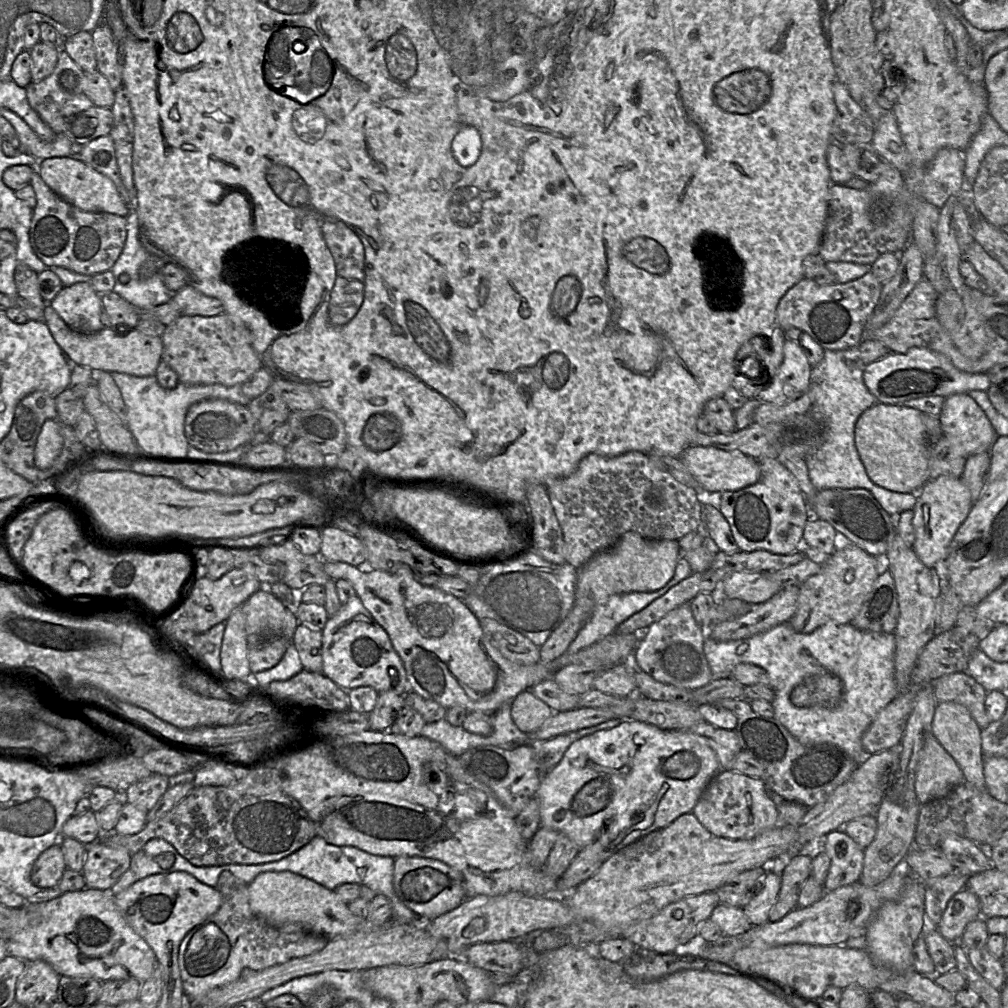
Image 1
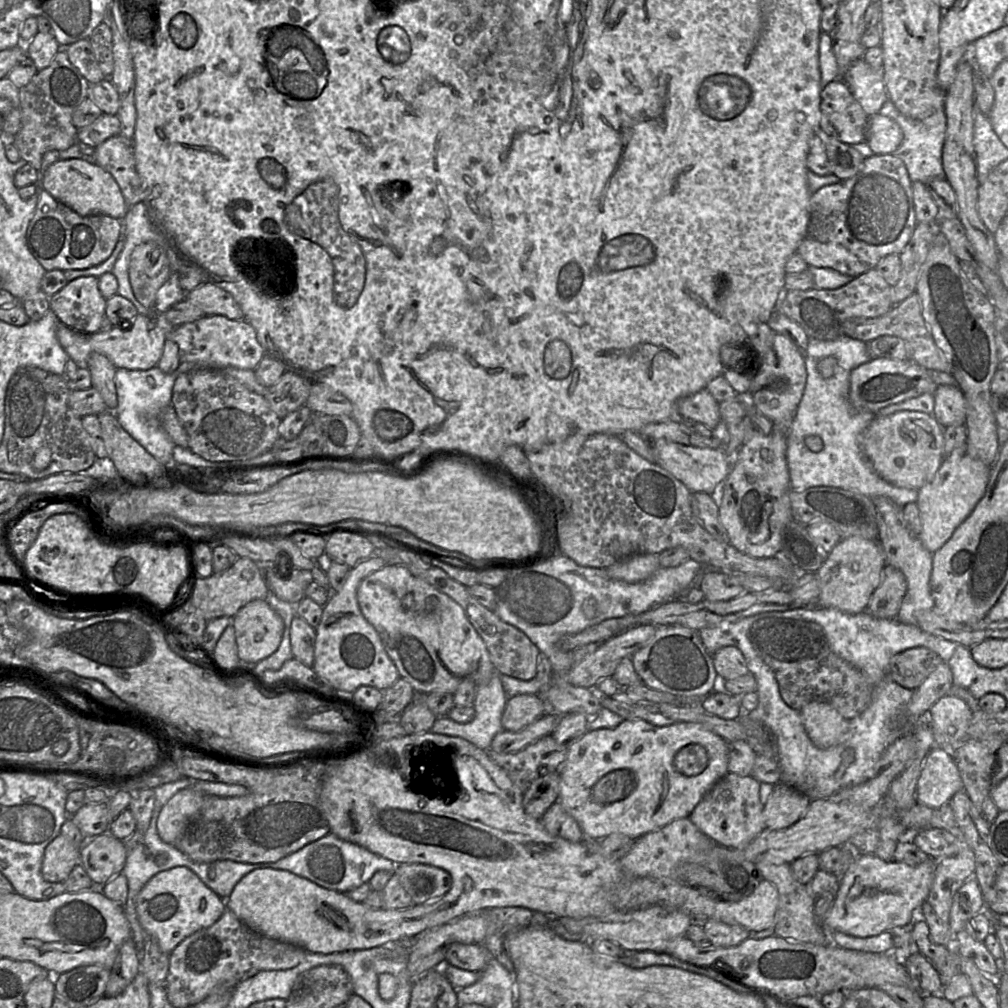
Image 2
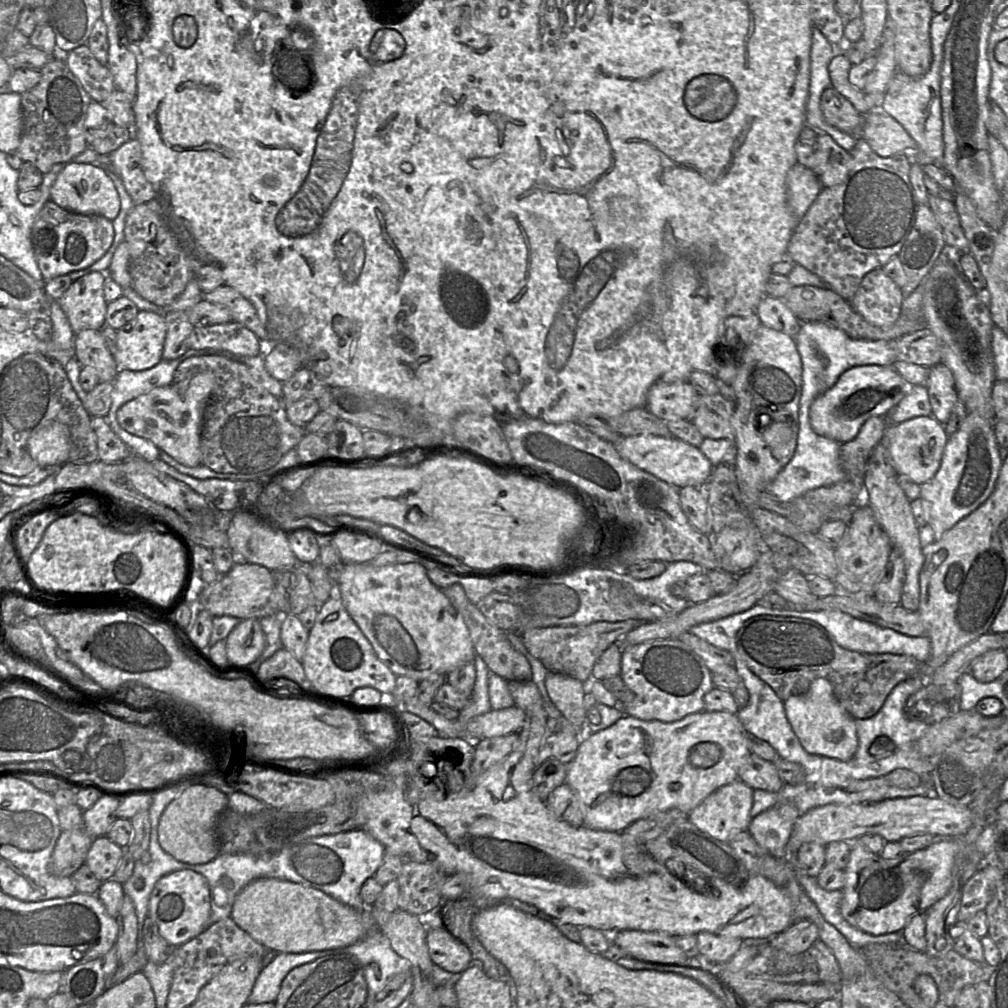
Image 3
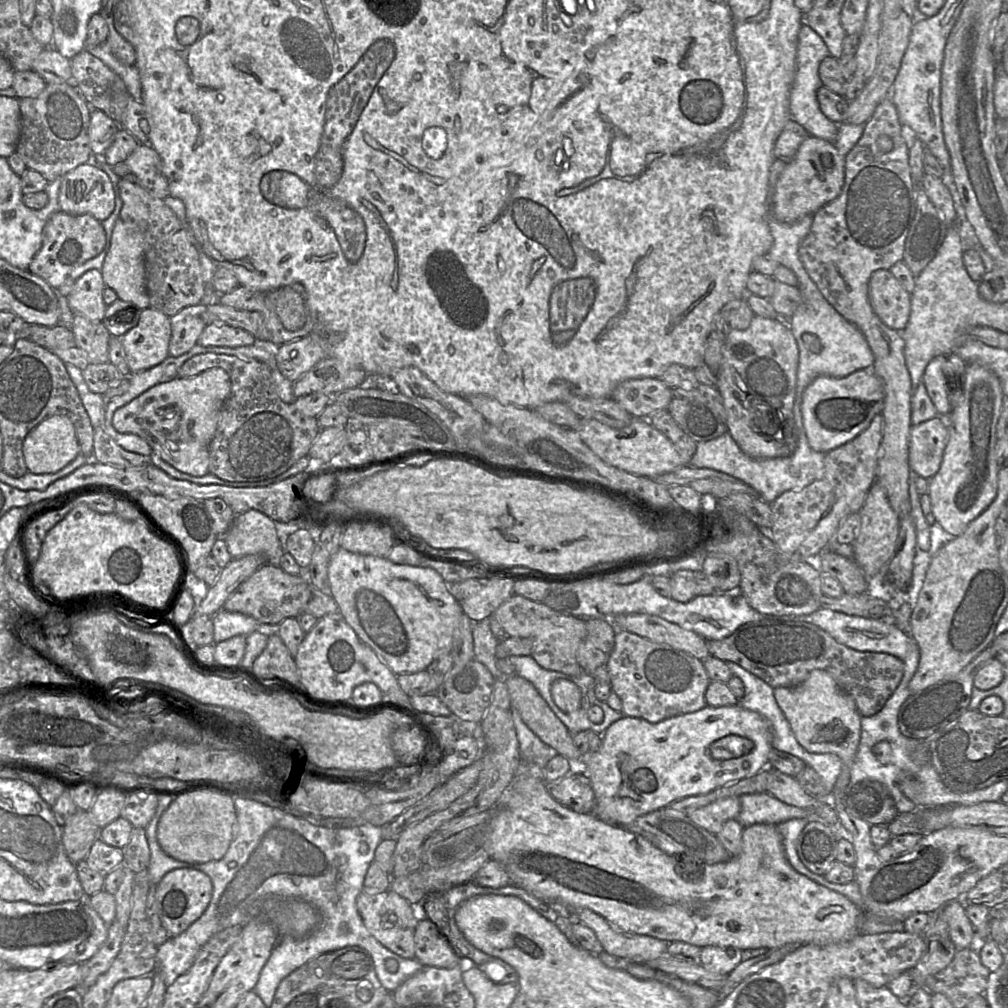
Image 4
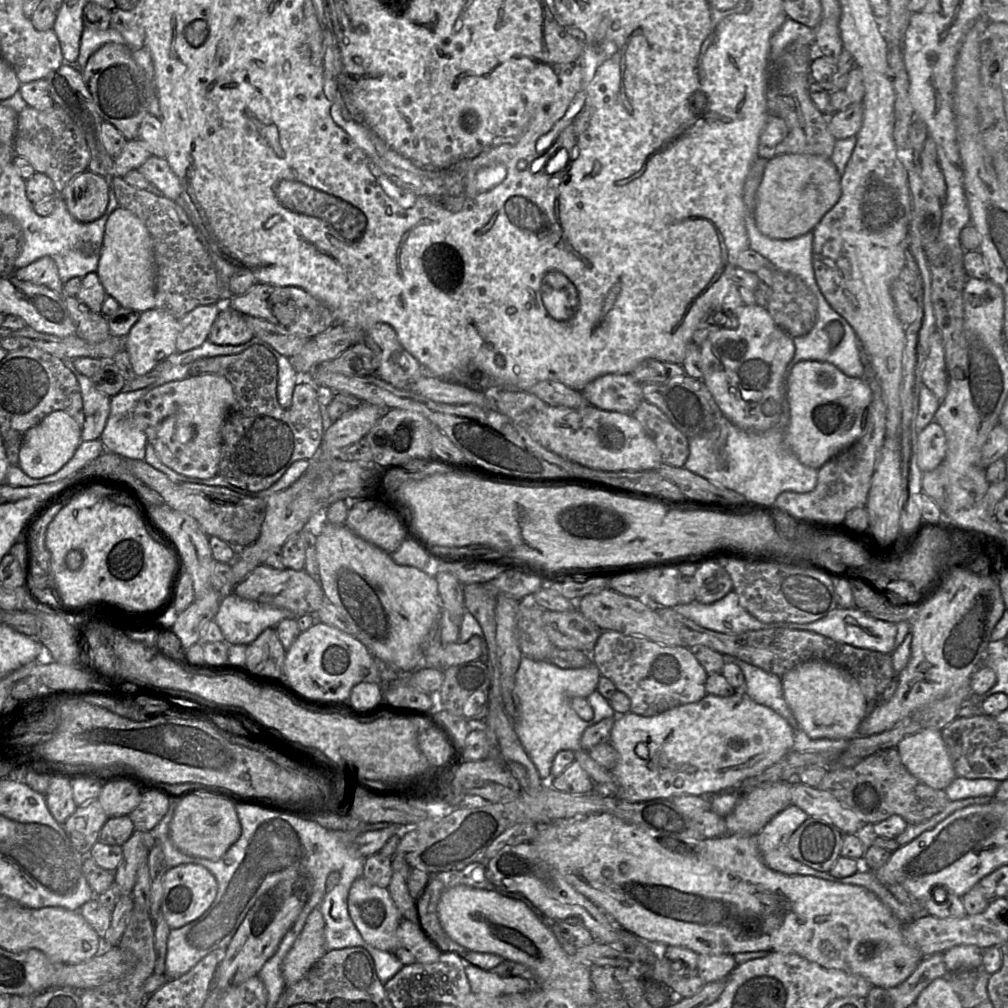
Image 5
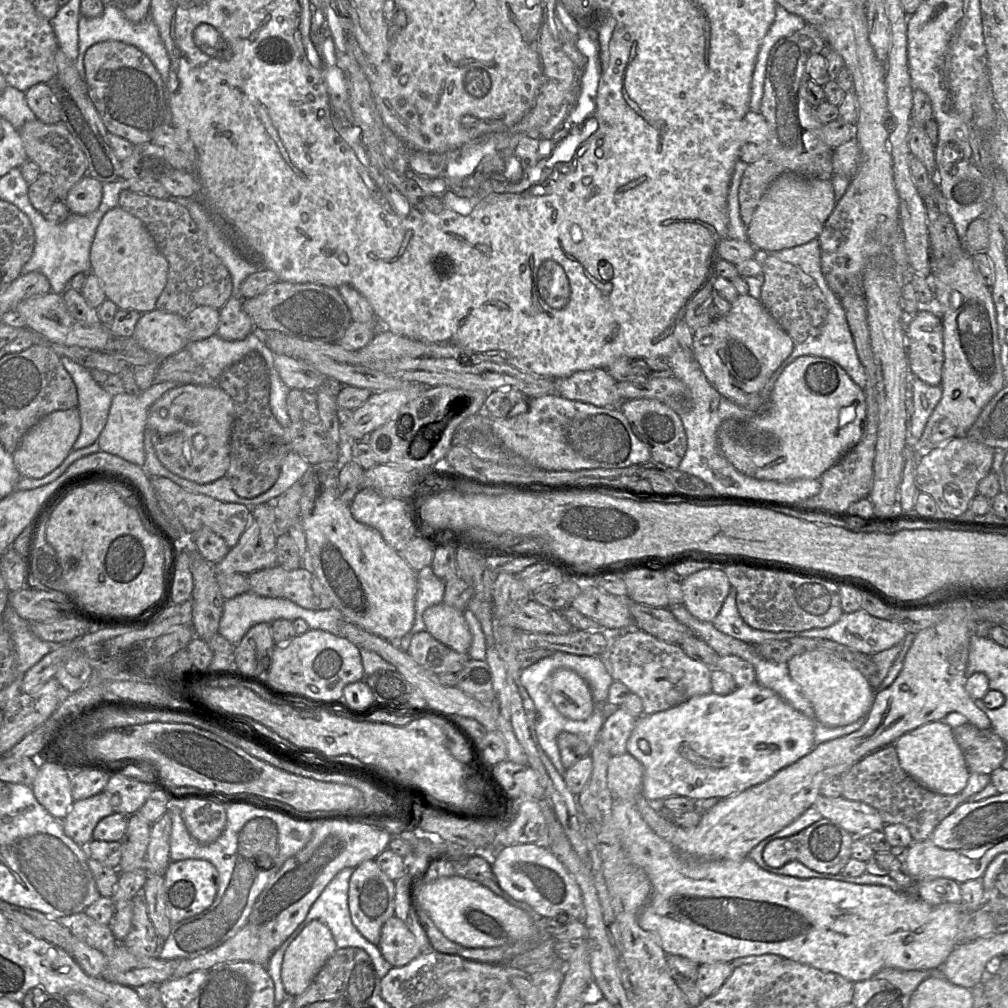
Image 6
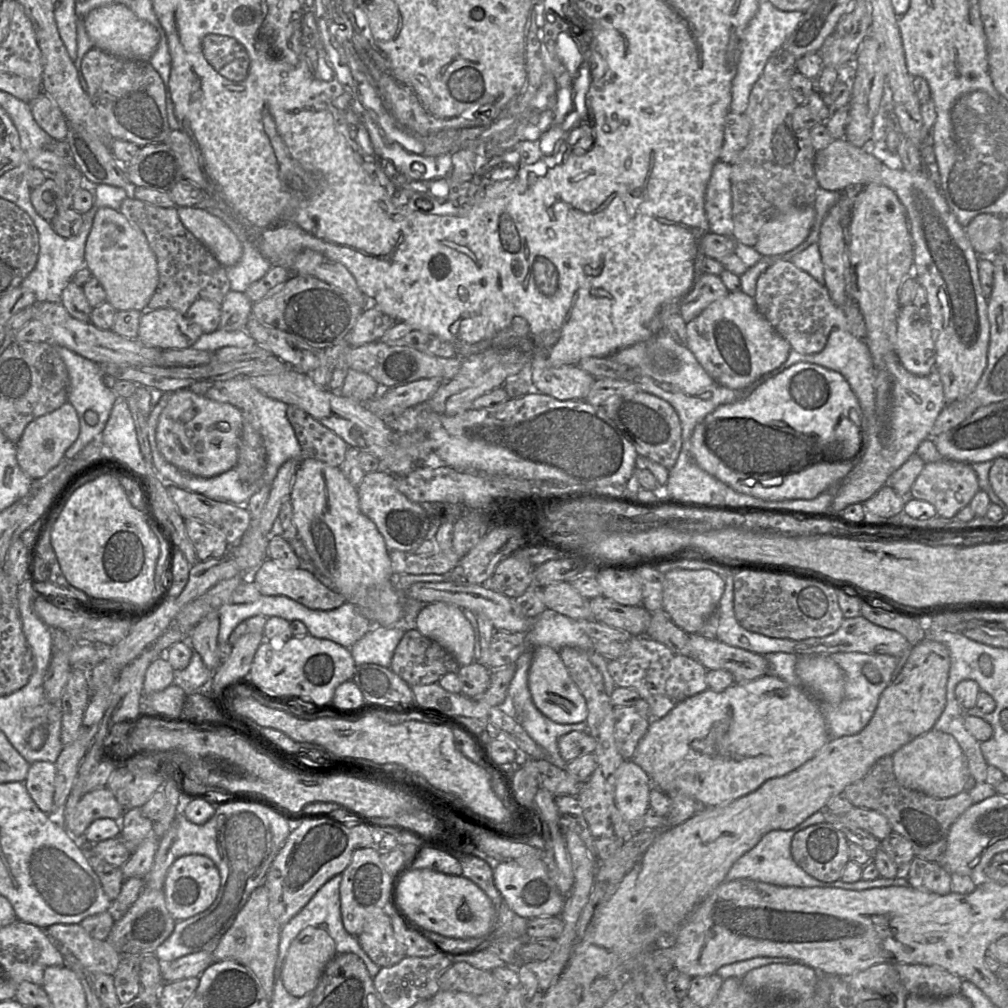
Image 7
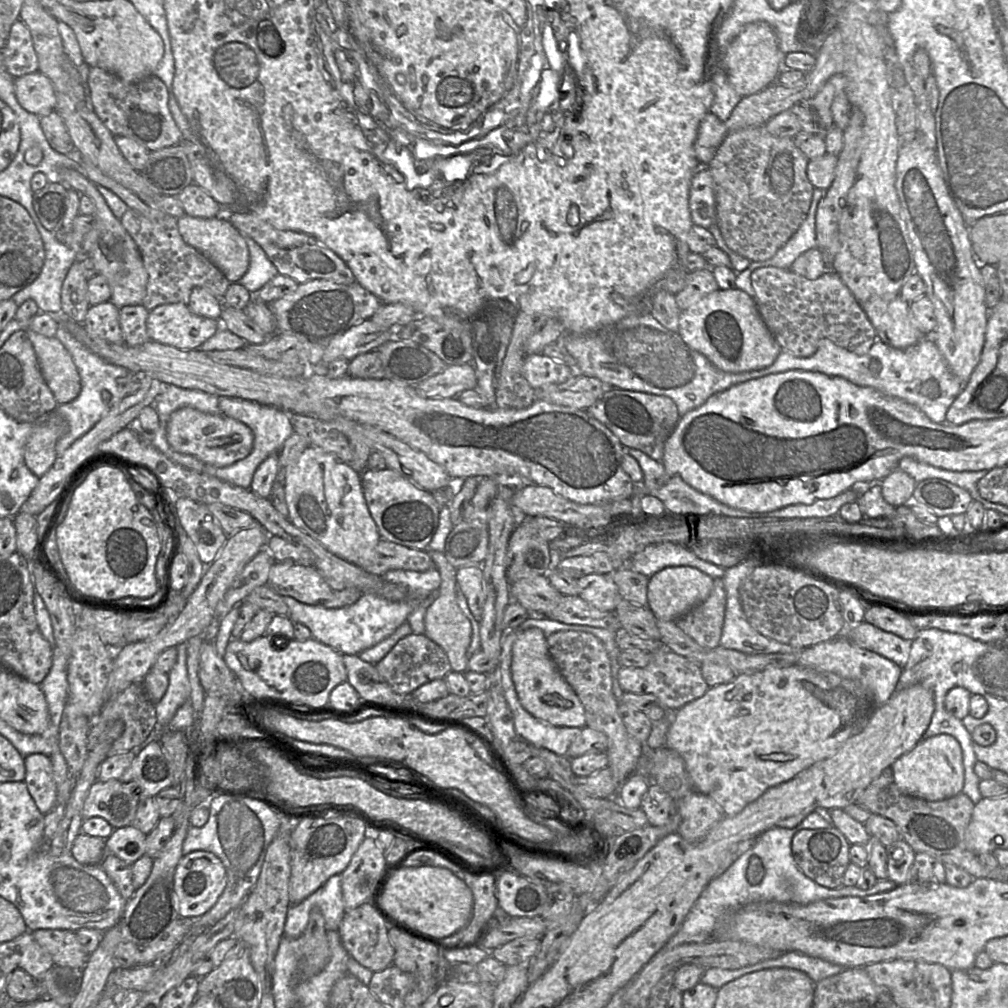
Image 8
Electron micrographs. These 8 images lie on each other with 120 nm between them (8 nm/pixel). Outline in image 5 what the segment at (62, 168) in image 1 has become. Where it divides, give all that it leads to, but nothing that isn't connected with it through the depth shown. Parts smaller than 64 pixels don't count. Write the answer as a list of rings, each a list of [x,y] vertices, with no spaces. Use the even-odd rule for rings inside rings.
[[[85,170],[74,176],[61,192],[71,216],[80,222],[91,222],[106,211],[110,178]]]

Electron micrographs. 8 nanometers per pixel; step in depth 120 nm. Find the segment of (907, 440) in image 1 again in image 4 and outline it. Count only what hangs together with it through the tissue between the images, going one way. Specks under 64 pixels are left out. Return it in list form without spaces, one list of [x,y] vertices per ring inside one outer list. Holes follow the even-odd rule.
[[[941,416],[913,425],[908,453],[910,469],[930,480],[940,469],[948,435],[946,422]]]

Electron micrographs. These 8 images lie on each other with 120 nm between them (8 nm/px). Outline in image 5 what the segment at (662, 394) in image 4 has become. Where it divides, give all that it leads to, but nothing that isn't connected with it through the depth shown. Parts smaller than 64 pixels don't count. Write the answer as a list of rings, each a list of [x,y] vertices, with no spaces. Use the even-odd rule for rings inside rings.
[[[631,374],[600,376],[580,392],[594,407],[625,414],[632,414],[644,400],[642,384]]]

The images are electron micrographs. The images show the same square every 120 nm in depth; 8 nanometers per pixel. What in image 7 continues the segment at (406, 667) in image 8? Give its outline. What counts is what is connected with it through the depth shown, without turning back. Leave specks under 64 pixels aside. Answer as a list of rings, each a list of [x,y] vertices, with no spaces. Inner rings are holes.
[[[412,629],[397,645],[390,670],[409,686],[437,683],[446,673],[457,672],[456,659],[437,642]]]

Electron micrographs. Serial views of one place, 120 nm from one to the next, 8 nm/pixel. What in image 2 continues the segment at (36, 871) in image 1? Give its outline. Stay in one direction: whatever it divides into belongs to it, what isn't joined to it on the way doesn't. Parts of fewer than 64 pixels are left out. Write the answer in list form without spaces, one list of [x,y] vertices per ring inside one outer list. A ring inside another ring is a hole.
[[[61,833],[46,847],[41,865],[42,877],[48,882],[64,882],[80,863],[80,849]]]

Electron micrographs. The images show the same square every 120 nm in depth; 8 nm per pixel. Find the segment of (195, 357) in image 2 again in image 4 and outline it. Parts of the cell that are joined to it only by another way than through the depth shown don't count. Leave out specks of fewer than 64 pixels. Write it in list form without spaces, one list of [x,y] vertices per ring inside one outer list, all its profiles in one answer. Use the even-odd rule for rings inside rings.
[[[224,324],[207,325],[197,340],[197,344],[200,346],[231,348],[250,346],[254,342],[255,338],[249,332]]]

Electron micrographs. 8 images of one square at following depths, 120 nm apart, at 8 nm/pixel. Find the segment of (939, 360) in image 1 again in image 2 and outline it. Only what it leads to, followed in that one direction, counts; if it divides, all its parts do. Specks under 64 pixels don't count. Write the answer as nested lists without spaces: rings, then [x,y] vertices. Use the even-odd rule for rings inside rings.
[[[877,358],[851,371],[849,398],[857,409],[877,413],[882,408],[918,397],[921,394],[933,394],[937,387],[938,385],[928,376],[927,369],[911,359]]]

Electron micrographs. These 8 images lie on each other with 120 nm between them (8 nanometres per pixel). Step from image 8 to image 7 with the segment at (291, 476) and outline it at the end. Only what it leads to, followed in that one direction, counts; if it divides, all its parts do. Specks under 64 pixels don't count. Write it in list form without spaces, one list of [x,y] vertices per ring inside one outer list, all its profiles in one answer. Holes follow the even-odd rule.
[[[312,458],[302,459],[289,499],[298,537],[316,569],[314,576],[354,604],[373,625],[397,623],[403,617],[403,592],[395,587],[389,551],[376,525],[360,511],[358,490],[340,468]]]

